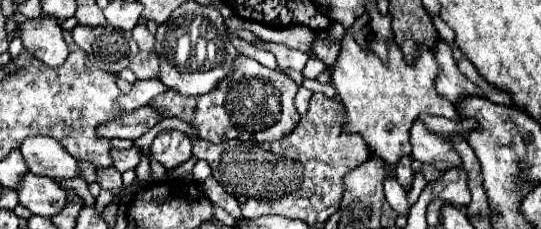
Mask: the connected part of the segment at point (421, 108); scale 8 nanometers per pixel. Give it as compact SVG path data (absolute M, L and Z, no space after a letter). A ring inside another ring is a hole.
M346 31L342 39L340 57L332 69L332 85L336 87L338 99L346 109L342 127L348 133L360 135L368 143L370 155L382 159L390 169L396 169L400 157L412 153L412 147L408 143L408 131L418 119L418 115L440 115L458 121L460 117L454 107L458 107L460 99L484 97L480 87L476 87L460 73L456 61L452 59L450 47L442 39L436 43L436 53L424 47L414 65L408 65L402 59L402 51L396 47L396 43L392 43L388 63L382 63L378 55L360 49L350 31ZM436 61L440 65L436 65ZM436 91L446 99L440 97Z

